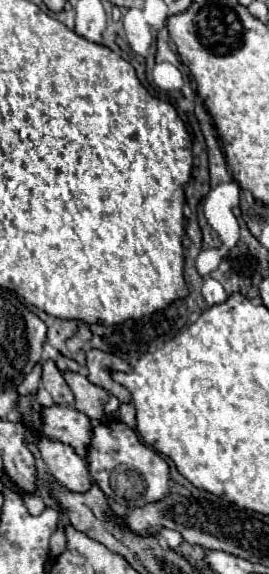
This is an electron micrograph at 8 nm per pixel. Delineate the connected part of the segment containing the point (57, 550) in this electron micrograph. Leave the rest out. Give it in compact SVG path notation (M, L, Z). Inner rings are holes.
M56 530L50 538L50 552L54 556L60 556L64 550L66 550L66 534L64 530Z

